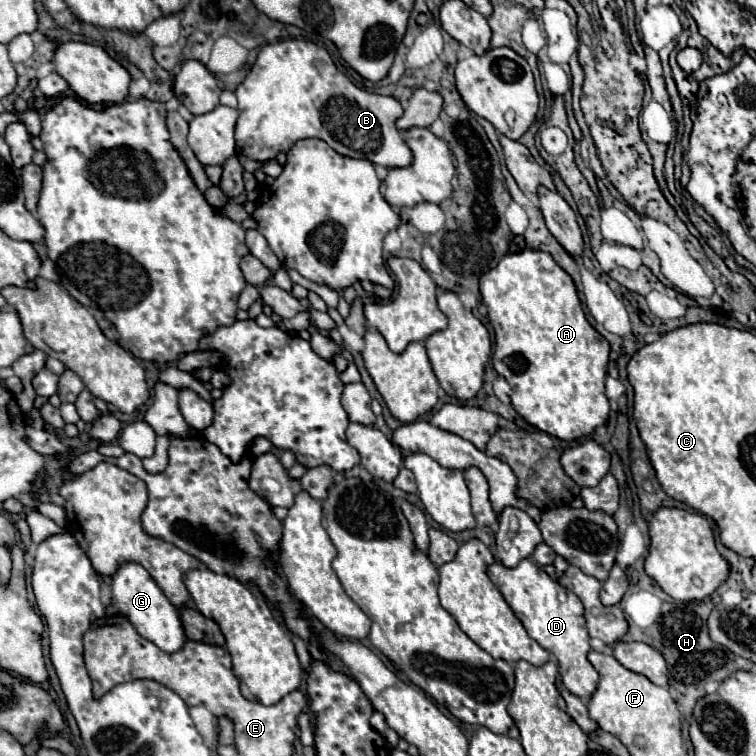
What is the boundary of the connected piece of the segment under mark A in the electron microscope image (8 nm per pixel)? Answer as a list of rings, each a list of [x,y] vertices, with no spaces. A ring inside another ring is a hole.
[[[523,250],[517,253],[510,253],[505,256],[493,270],[489,270],[483,278],[481,278],[481,300],[487,306],[487,314],[489,314],[489,324],[495,330],[495,352],[493,352],[493,366],[495,370],[509,382],[513,394],[511,394],[511,404],[517,410],[517,414],[521,418],[525,418],[529,424],[537,426],[539,430],[547,432],[549,436],[561,438],[561,440],[577,440],[581,436],[589,436],[597,426],[605,424],[609,418],[609,400],[605,396],[605,374],[607,374],[607,362],[609,362],[609,342],[589,324],[589,320],[585,318],[581,300],[577,296],[575,284],[571,280],[571,276],[567,276],[567,272],[563,272],[563,268],[559,268],[559,264],[553,260],[553,256],[549,252],[540,250]],[[505,358],[513,358],[513,364],[505,364]]]

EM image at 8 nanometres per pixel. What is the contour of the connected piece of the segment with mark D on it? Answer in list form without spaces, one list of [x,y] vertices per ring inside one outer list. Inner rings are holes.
[[[521,560],[521,564],[517,568],[505,568],[503,564],[495,562],[493,566],[489,566],[487,574],[489,574],[491,582],[503,594],[503,598],[509,604],[509,608],[513,610],[513,614],[525,626],[527,634],[539,646],[543,646],[547,652],[551,652],[557,658],[565,688],[571,694],[575,694],[587,702],[597,688],[599,674],[587,660],[591,646],[589,646],[589,634],[587,634],[585,618],[583,618],[581,600],[575,594],[567,592],[557,580],[547,576],[531,560]]]

